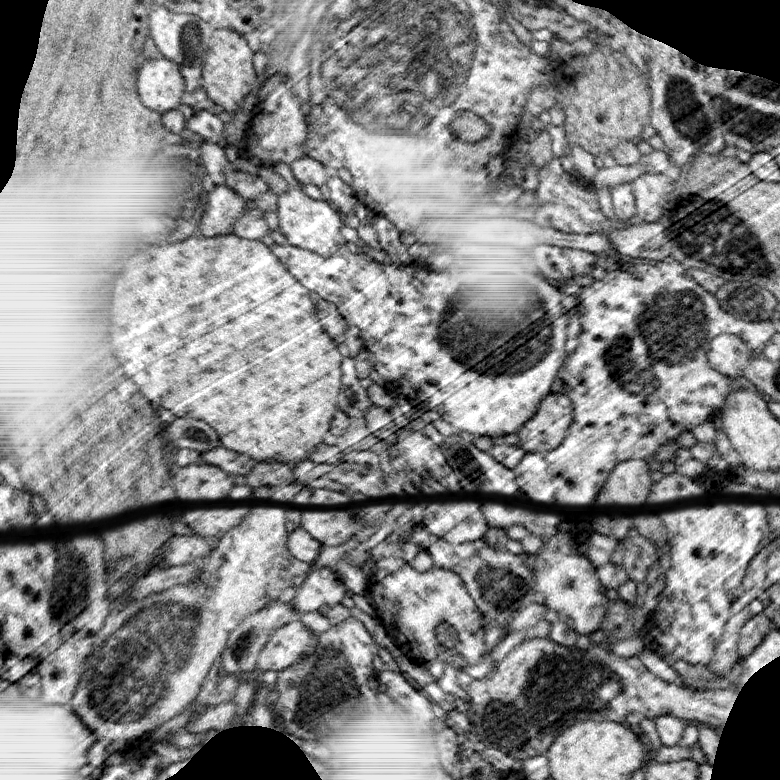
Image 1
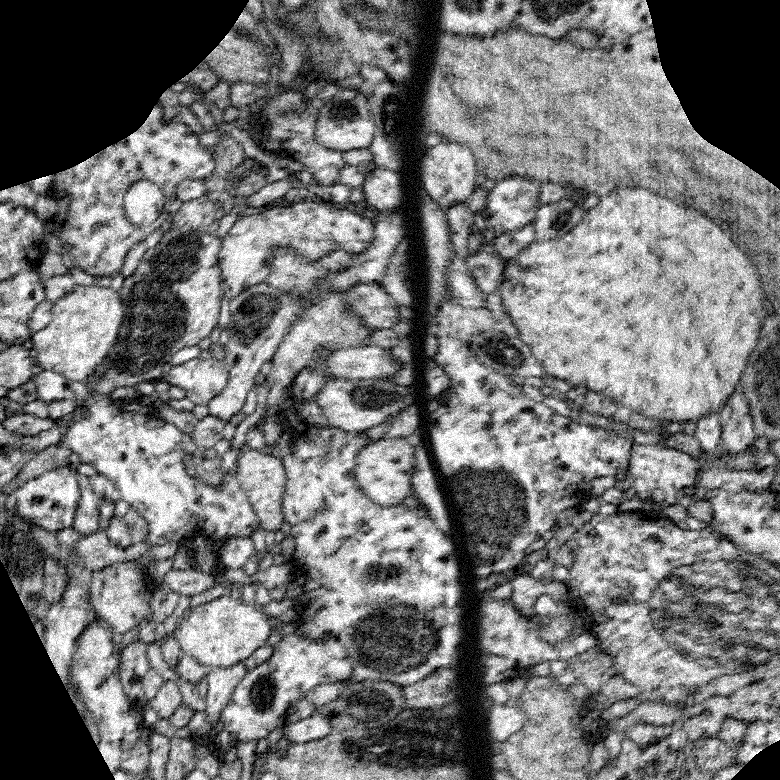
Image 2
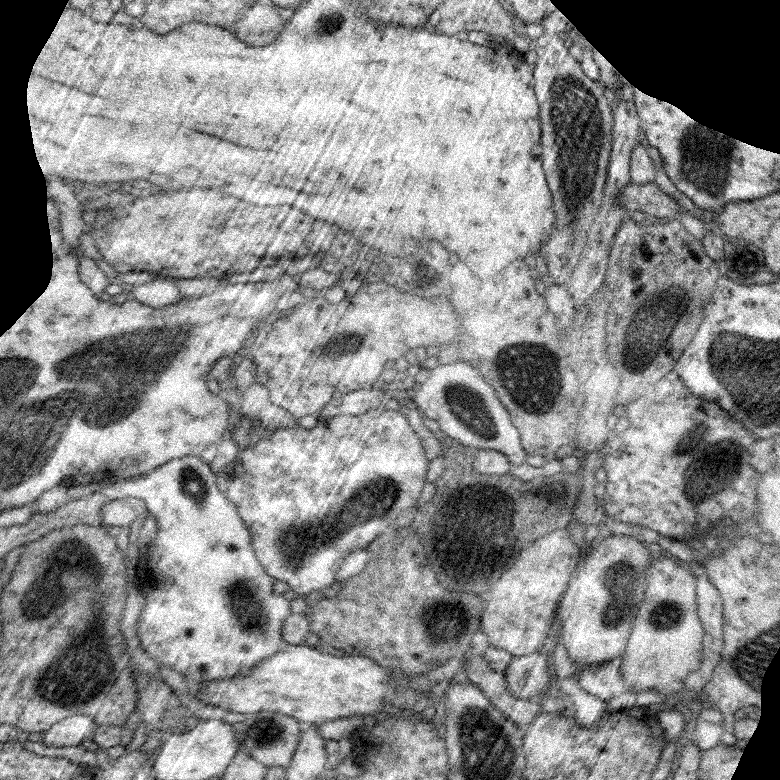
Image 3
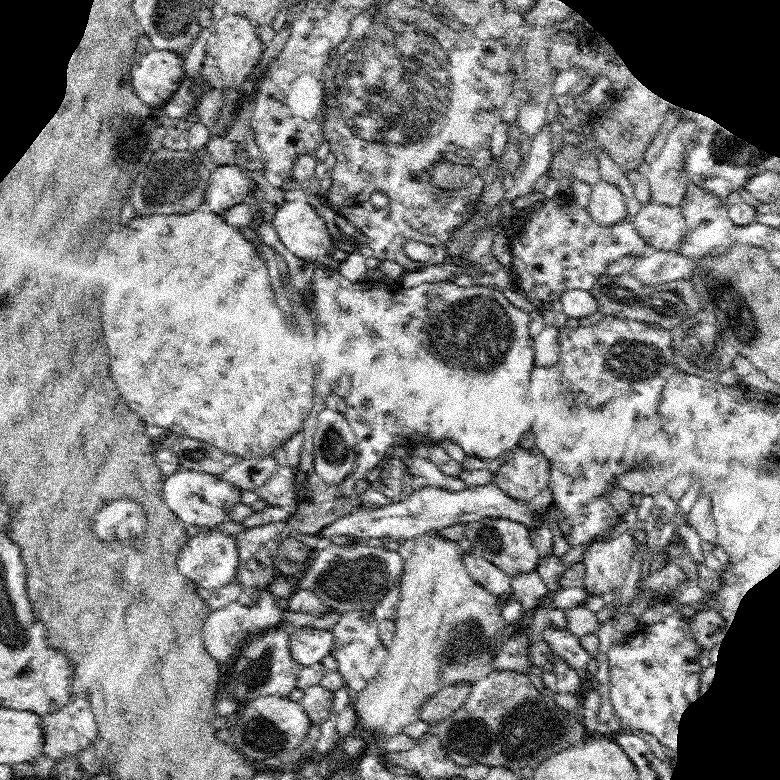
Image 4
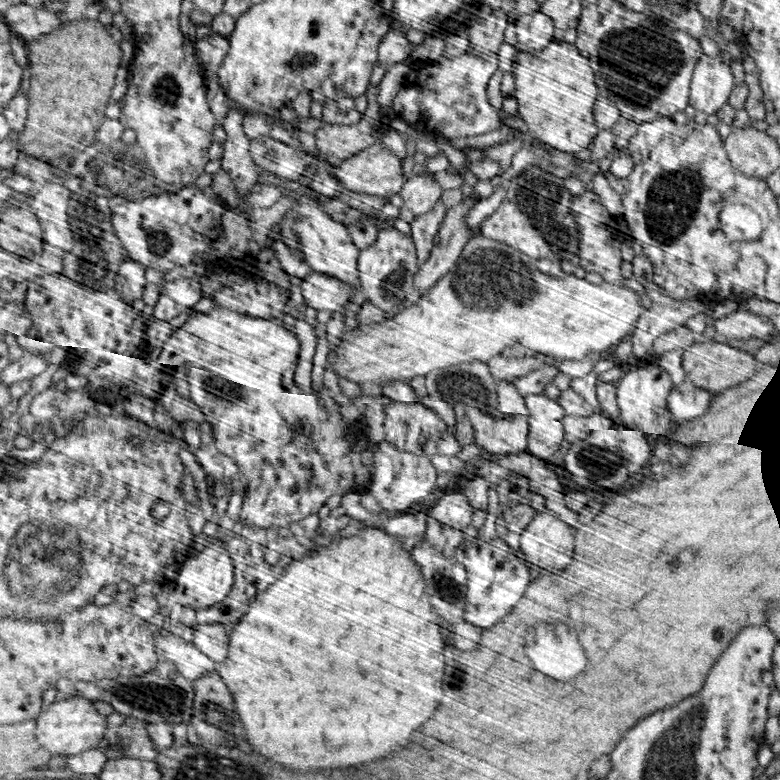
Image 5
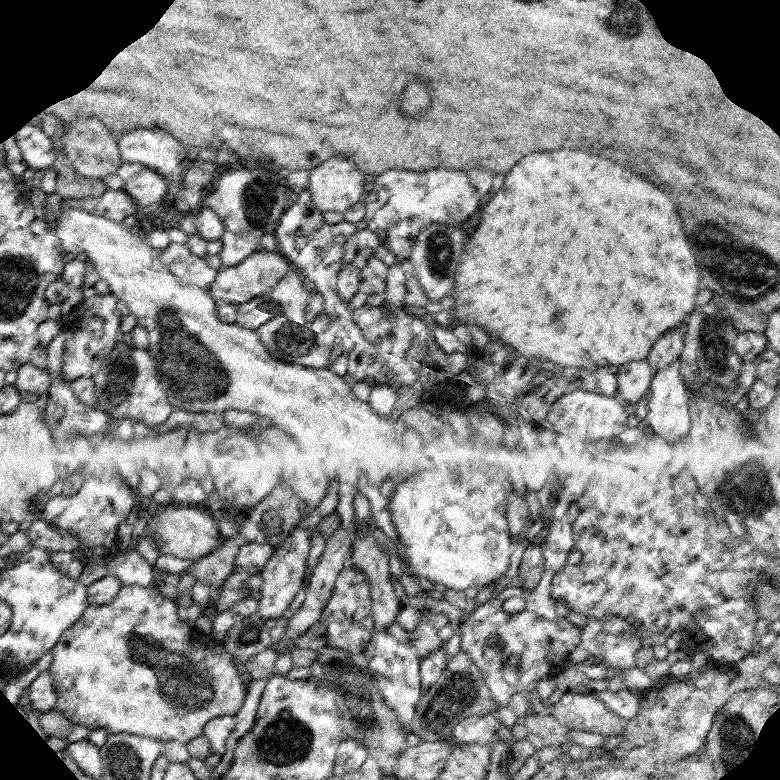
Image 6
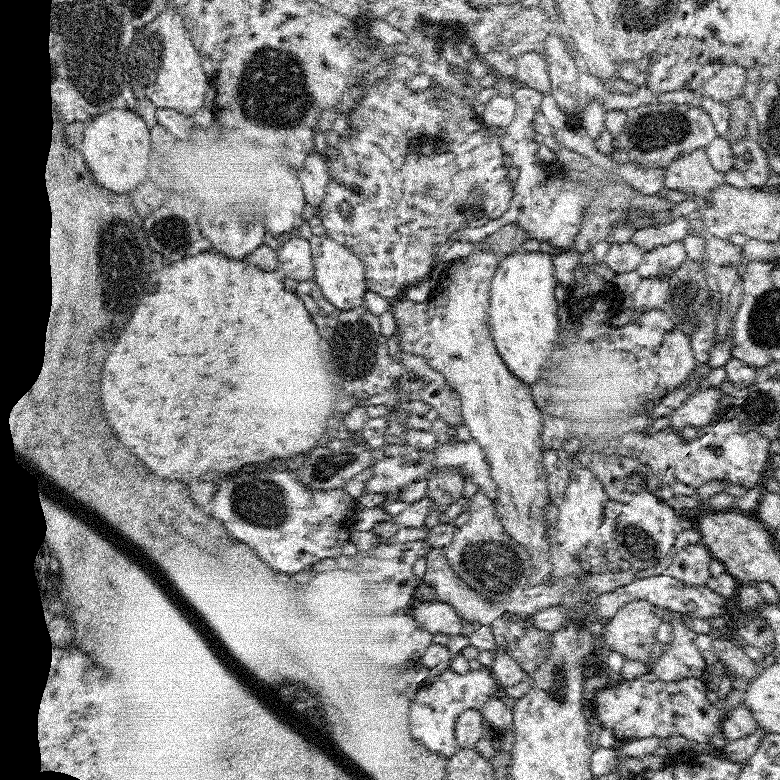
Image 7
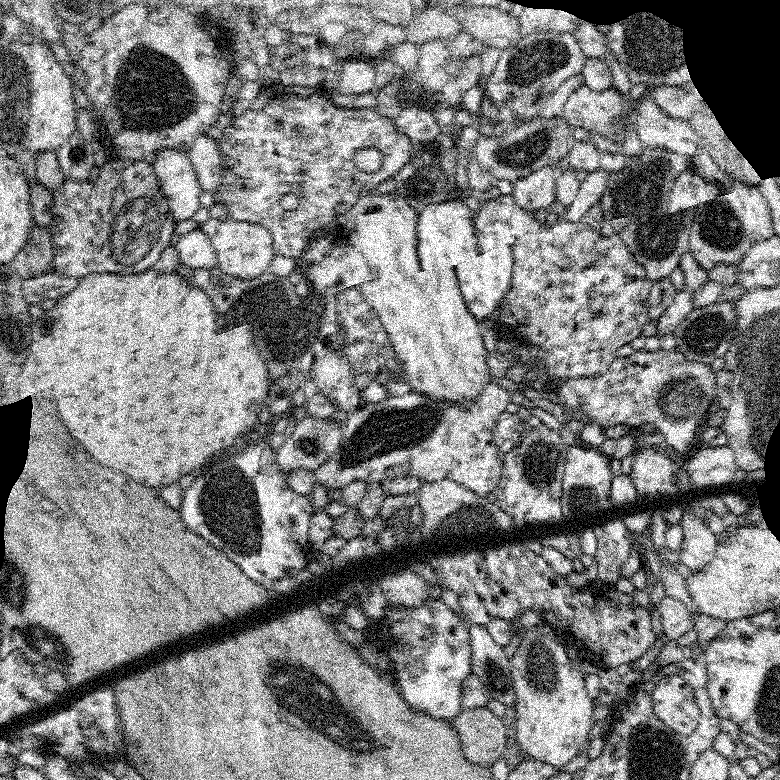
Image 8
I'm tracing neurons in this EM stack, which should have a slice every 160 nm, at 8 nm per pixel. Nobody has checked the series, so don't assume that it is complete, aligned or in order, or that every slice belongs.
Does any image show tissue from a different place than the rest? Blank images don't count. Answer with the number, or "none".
3

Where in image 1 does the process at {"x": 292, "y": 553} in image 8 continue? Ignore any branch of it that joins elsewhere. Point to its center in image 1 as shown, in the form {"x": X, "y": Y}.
{"x": 201, "y": 487}

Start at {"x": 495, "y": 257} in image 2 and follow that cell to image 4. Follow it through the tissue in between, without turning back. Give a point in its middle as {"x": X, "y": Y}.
{"x": 277, "y": 491}

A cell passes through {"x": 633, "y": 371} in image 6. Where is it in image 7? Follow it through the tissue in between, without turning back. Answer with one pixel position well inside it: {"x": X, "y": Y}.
{"x": 294, "y": 259}

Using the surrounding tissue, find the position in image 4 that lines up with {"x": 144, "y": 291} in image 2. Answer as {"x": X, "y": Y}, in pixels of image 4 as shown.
{"x": 507, "y": 760}

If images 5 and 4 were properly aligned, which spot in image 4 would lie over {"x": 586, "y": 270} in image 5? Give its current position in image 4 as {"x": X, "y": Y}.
{"x": 434, "y": 734}

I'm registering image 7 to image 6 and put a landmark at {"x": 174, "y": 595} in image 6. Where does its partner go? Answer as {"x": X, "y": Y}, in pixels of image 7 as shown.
{"x": 768, "y": 494}

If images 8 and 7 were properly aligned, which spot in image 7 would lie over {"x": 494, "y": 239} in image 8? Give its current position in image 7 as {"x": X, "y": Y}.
{"x": 577, "y": 281}

